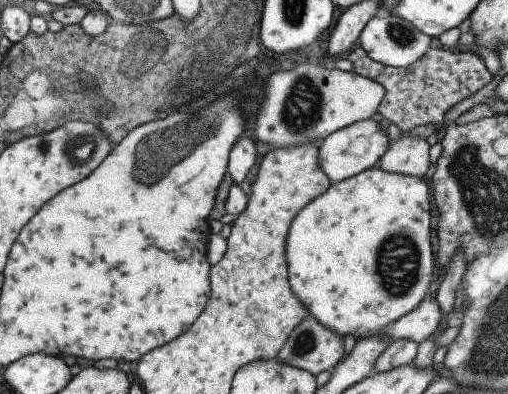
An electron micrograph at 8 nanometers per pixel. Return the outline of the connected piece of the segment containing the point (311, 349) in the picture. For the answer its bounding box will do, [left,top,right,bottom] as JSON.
[275,314,343,377]

